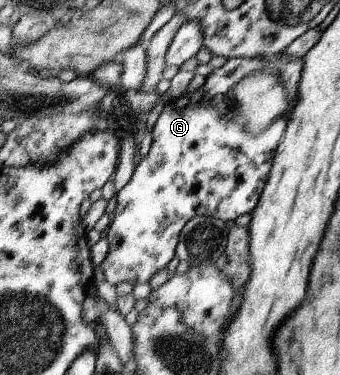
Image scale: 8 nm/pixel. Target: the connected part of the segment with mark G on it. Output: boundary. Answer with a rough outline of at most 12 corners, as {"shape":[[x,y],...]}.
{"shape":[[303,58],[168,99],[99,266],[148,283],[195,216],[254,211]]}

